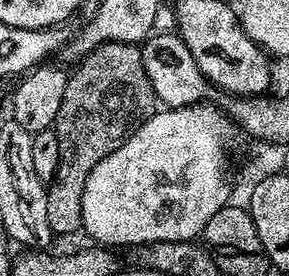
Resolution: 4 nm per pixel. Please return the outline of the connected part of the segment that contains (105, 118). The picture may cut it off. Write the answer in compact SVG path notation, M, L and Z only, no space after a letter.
M111 42L99 46L72 69L63 106L52 129L59 138L59 170L47 191L47 214L54 226L81 219L81 199L87 178L107 154L115 154L144 120L158 111L159 101L145 73L138 45Z

